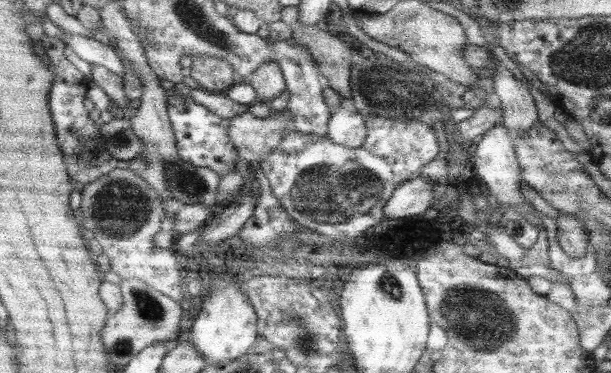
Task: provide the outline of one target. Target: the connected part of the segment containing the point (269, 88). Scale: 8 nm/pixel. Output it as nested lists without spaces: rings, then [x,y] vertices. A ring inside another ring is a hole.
[[[265,62],[250,76],[250,85],[254,88],[257,100],[262,104],[270,103],[286,89],[283,72],[277,62]]]

